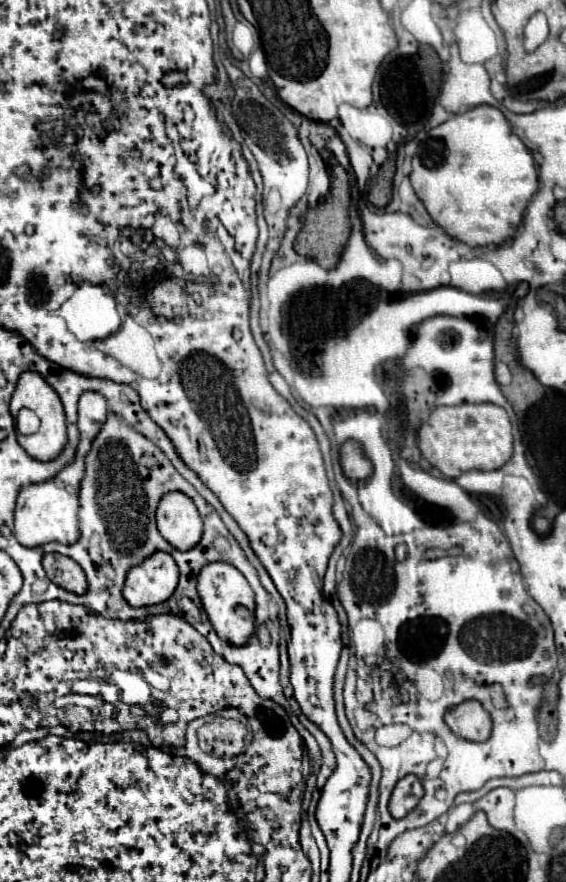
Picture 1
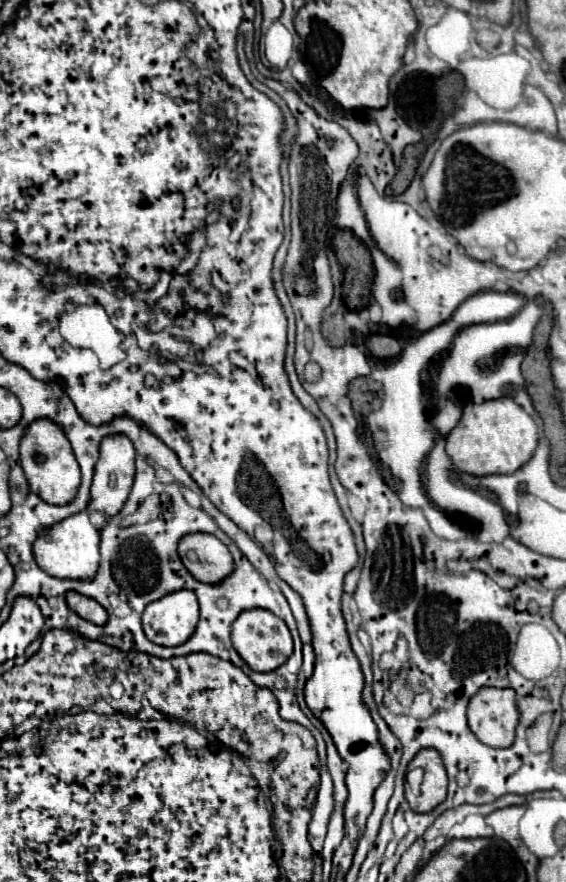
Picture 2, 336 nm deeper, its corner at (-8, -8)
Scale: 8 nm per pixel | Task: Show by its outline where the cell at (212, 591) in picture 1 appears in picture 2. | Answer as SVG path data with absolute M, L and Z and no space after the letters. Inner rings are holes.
M246 610L242 612L236 622L232 624L232 644L234 650L242 656L242 660L254 670L254 672L272 672L278 666L282 666L290 654L292 654L292 636L288 626L282 618L274 616L268 610Z

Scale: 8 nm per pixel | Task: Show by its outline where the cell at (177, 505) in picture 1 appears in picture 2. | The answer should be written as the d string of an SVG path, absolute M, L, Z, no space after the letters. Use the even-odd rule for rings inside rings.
M188 534L178 550L182 564L198 582L222 582L234 570L230 550L212 534Z

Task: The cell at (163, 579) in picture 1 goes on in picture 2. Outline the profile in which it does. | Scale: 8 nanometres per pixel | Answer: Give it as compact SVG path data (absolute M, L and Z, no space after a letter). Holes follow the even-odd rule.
M192 590L172 592L146 606L142 614L144 634L158 646L180 646L196 630L198 602Z

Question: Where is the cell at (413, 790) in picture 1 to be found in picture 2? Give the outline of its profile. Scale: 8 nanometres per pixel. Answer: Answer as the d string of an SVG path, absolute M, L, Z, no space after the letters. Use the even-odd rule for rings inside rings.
M434 748L420 750L414 760L408 764L408 768L424 768L424 782L422 792L412 794L410 788L406 788L406 800L414 812L430 812L446 798L446 768L442 764L440 752Z

